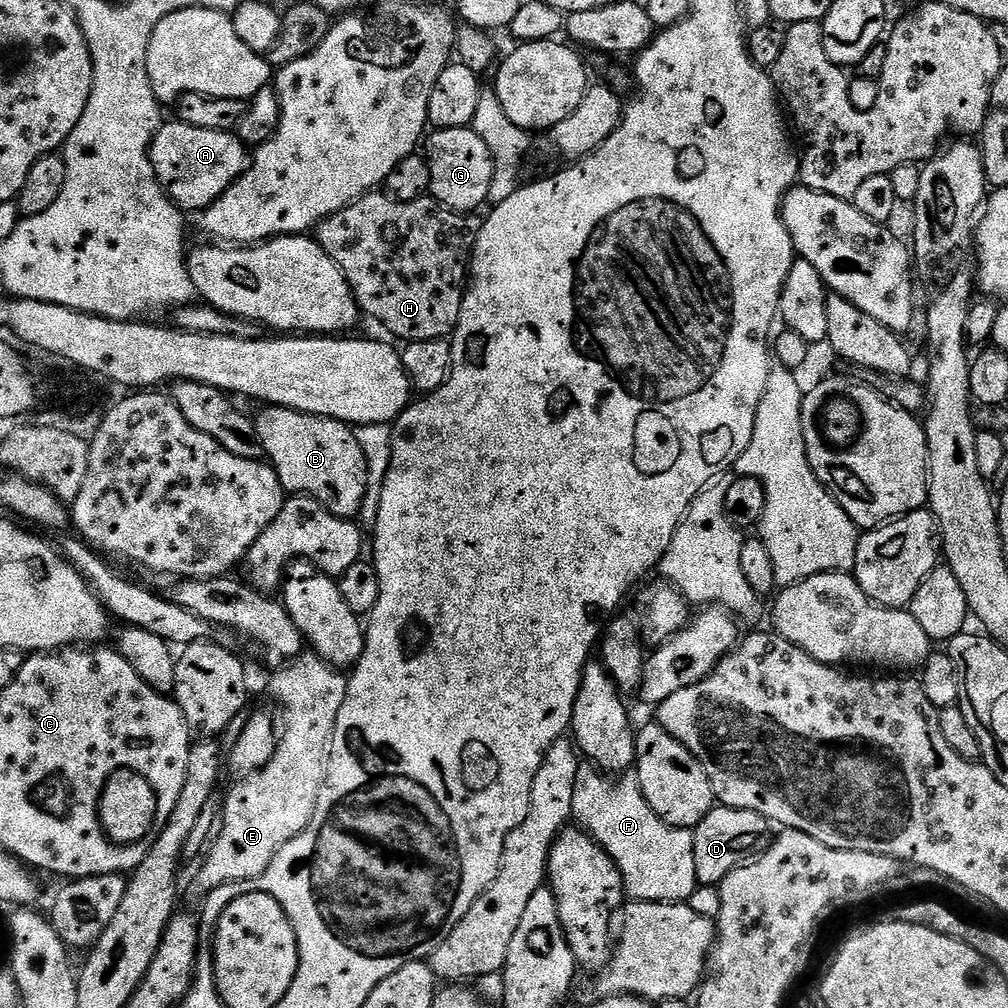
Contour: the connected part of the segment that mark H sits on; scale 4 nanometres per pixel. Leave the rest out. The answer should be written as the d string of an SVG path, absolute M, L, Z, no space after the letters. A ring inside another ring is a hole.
M380 190L356 200L349 208L335 212L320 221L314 229L314 239L330 254L342 270L356 300L357 309L377 320L400 342L448 338L456 330L460 307L464 301L466 281L470 276L472 248L480 233L481 217L453 212L431 195L414 202L398 202Z

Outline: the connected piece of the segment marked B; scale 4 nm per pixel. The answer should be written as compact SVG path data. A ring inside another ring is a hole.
M275 406L261 409L254 416L256 437L264 448L267 463L278 474L278 482L285 493L312 496L335 516L359 517L368 489L368 471L355 431L329 416L315 416Z

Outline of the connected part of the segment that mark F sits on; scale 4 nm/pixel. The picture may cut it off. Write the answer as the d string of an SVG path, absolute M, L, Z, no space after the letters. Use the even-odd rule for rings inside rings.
M591 762L581 763L578 778L574 778L572 820L593 840L600 843L606 854L610 854L622 876L625 893L633 901L656 900L659 904L678 904L687 902L690 894L694 894L694 890L698 887L694 870L693 829L675 828L662 822L662 818L658 818L658 814L650 810L650 802L646 802L635 775L624 774L619 778L613 778L601 772Z

